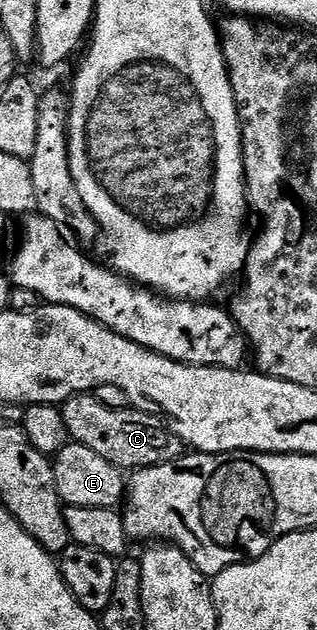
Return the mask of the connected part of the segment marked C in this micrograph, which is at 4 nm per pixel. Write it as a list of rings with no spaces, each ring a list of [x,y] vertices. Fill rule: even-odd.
[[[88,393],[68,398],[61,406],[61,411],[70,439],[91,448],[91,452],[99,452],[103,460],[111,460],[111,464],[115,464],[120,470],[136,472],[148,466],[174,462],[183,453],[181,439],[171,433],[160,418],[142,410],[107,408],[107,404]]]

